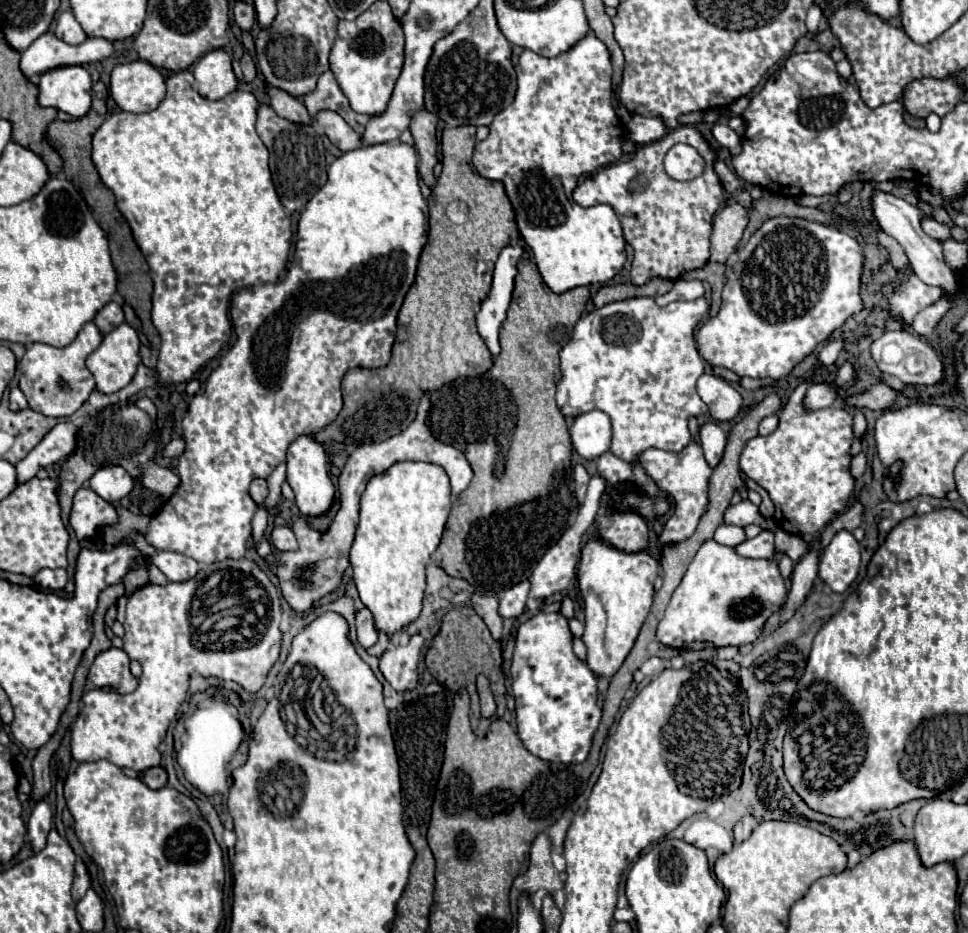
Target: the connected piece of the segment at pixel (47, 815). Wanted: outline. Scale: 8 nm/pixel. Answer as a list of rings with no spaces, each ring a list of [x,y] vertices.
[[[38,799],[36,807],[30,815],[30,821],[28,821],[28,837],[30,837],[34,851],[40,851],[44,847],[46,835],[50,831],[50,823],[52,823],[50,803],[46,799]]]

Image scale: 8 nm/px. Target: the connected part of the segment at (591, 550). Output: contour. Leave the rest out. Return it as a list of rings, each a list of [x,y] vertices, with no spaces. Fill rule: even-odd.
[[[590,539],[584,545],[578,567],[578,587],[584,599],[586,615],[582,641],[588,649],[586,663],[598,677],[612,677],[630,653],[646,619],[646,611],[652,605],[656,573],[658,561],[646,551],[624,553],[604,545],[600,539]]]

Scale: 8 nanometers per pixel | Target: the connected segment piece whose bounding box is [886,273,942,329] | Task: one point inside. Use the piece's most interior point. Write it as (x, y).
(913, 296)

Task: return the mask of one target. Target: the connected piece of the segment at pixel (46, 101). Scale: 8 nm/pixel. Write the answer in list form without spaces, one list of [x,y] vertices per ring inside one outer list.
[[[80,65],[56,67],[40,75],[38,101],[42,107],[56,107],[72,117],[84,117],[92,107],[92,79]]]

